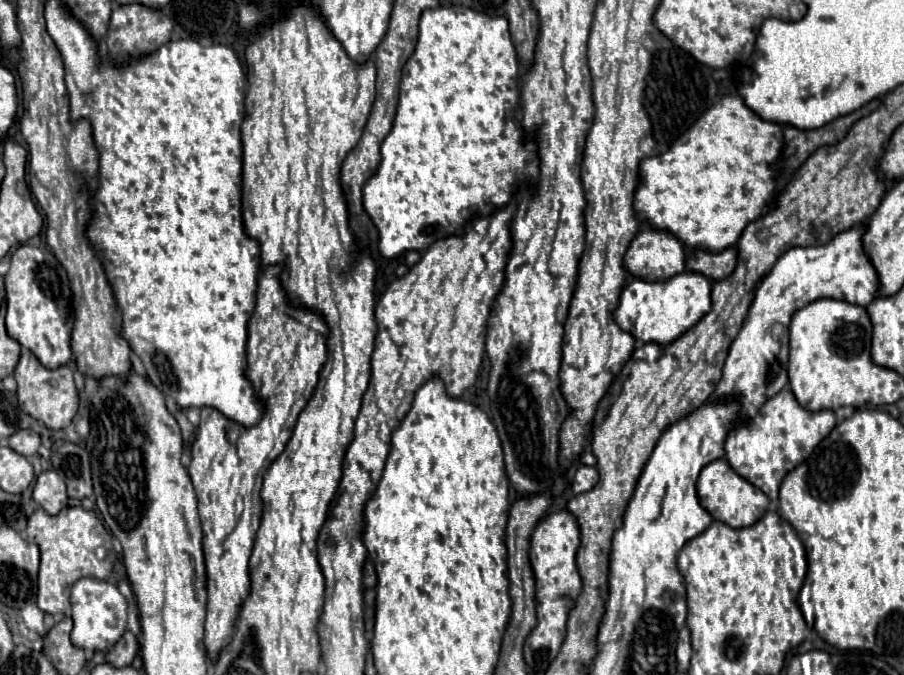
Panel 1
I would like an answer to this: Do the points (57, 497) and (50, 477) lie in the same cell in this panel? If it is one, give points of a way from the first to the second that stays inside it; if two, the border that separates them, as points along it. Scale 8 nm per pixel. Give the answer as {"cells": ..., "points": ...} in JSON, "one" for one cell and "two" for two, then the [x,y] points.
{"cells":"one","points":[[55,498]]}

